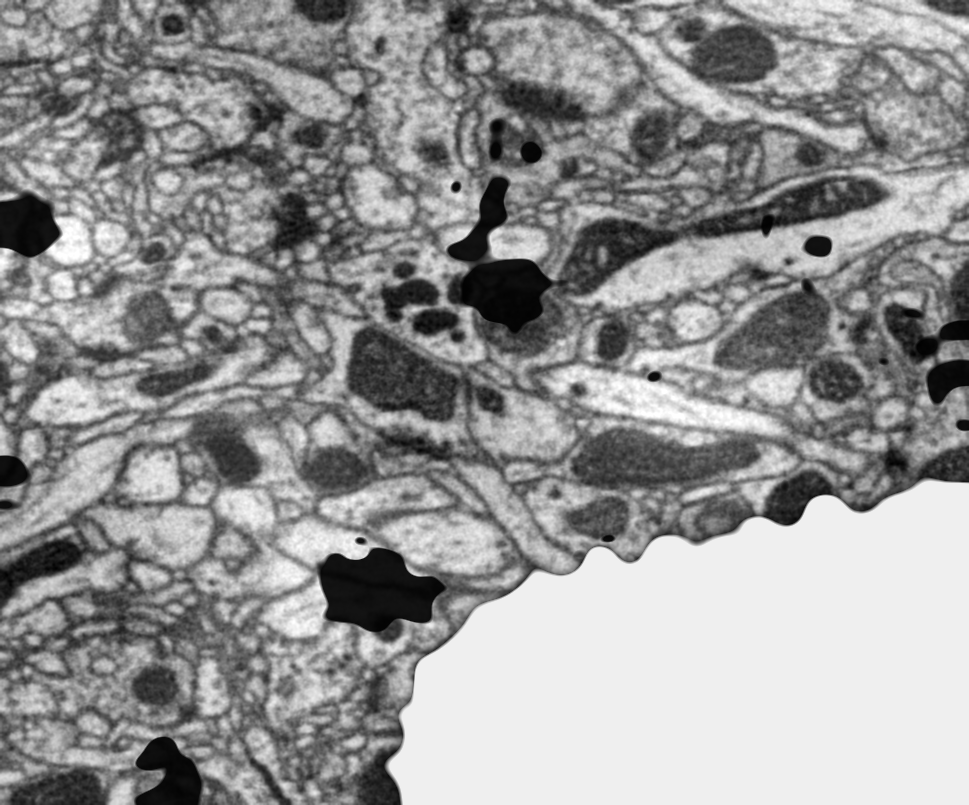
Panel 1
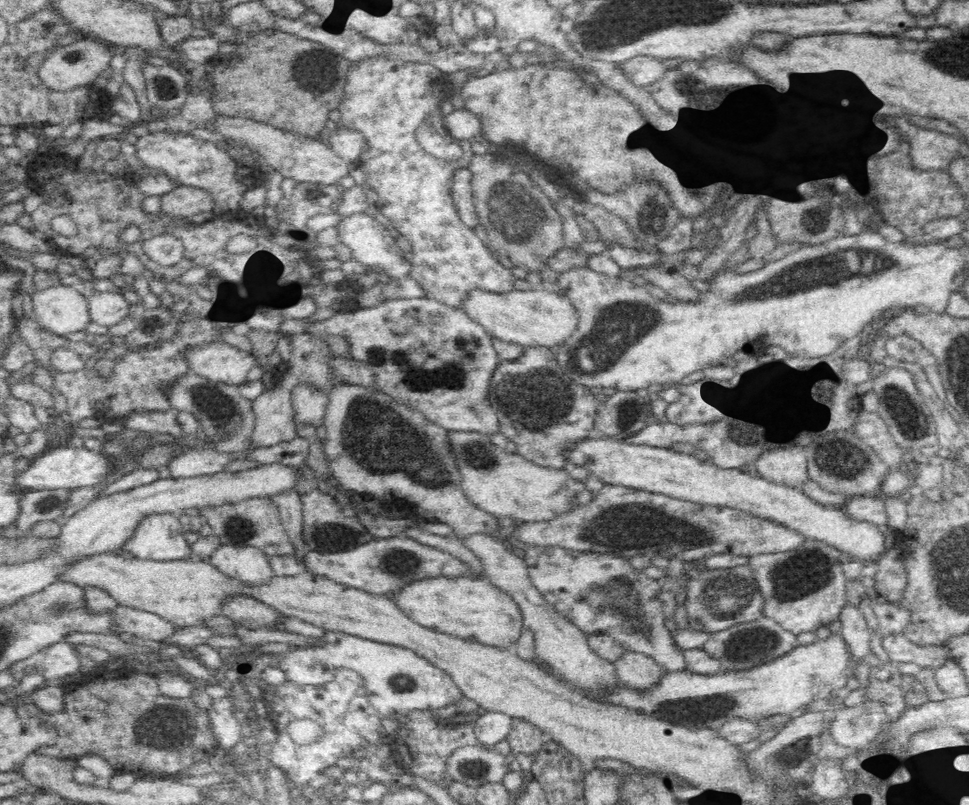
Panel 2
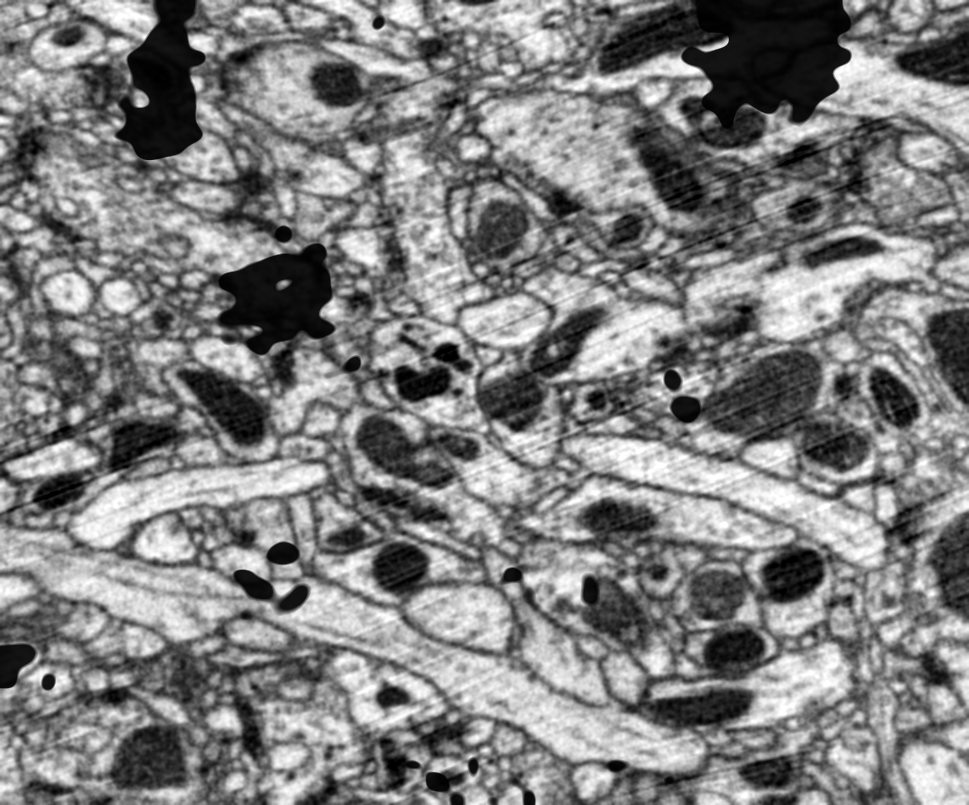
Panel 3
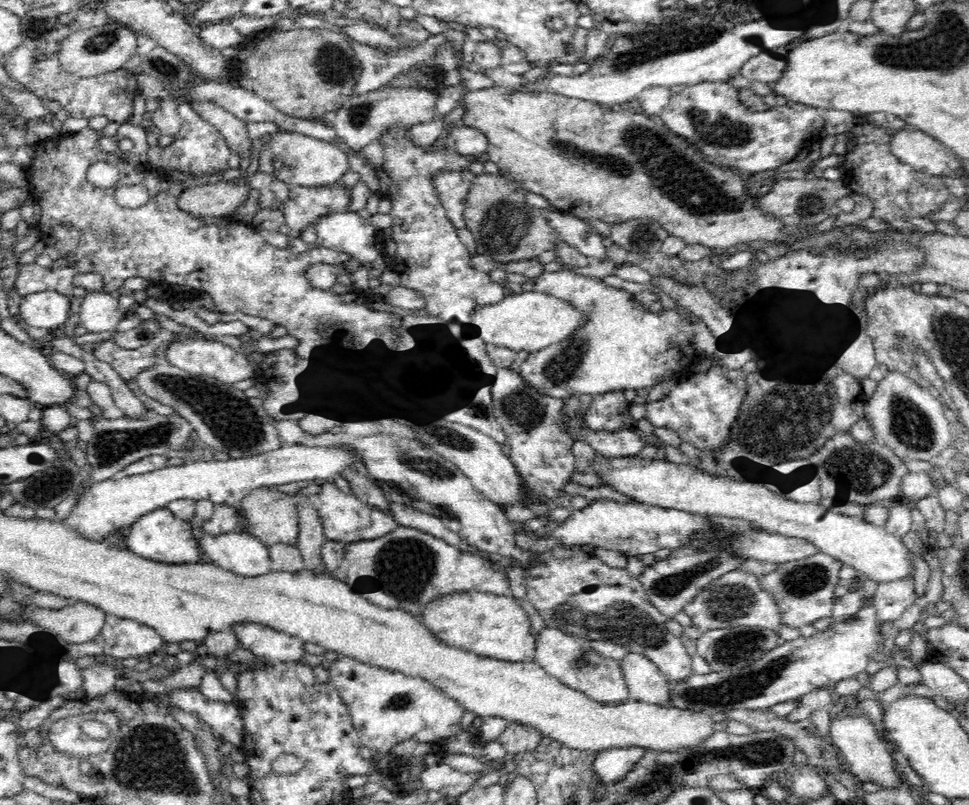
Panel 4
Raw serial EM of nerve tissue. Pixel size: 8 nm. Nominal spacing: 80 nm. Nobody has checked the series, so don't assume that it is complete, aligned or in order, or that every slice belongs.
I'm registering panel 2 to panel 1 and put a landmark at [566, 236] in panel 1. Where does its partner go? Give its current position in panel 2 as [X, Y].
[581, 311]

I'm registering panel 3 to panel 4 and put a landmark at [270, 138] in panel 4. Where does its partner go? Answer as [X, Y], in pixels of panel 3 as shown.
[274, 150]

